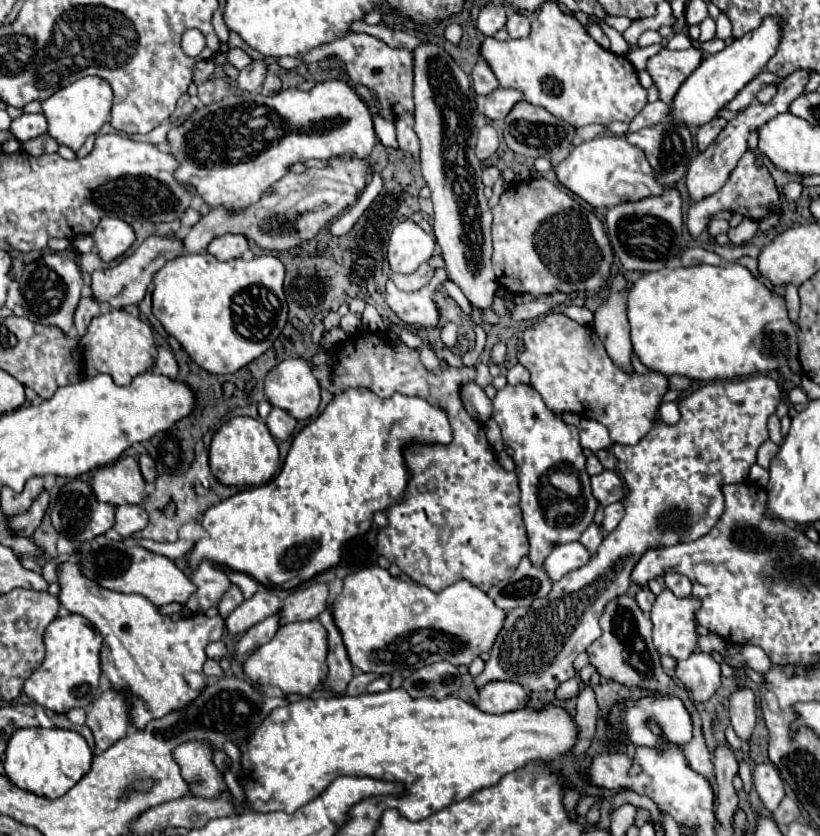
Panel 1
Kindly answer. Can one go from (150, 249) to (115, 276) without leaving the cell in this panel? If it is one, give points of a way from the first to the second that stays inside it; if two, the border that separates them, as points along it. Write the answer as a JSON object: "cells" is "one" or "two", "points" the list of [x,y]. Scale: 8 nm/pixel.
{"cells":"one","points":[[133,267]]}

